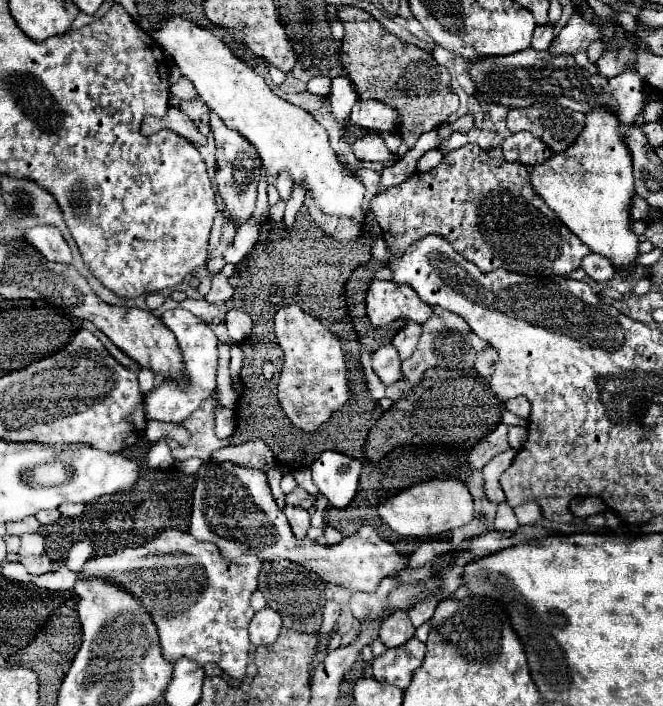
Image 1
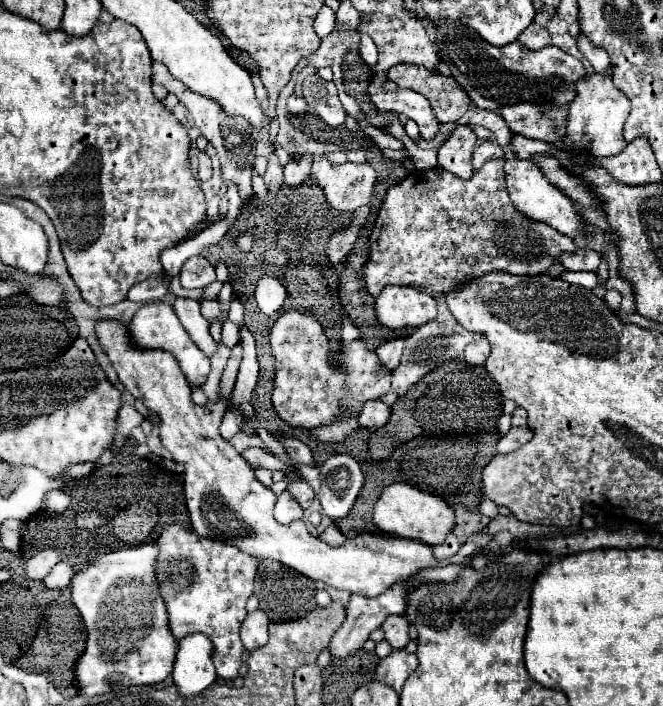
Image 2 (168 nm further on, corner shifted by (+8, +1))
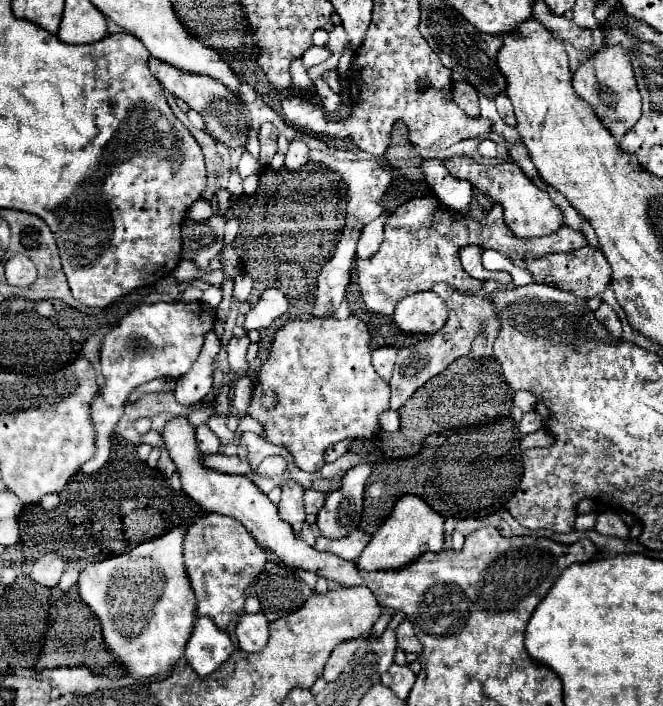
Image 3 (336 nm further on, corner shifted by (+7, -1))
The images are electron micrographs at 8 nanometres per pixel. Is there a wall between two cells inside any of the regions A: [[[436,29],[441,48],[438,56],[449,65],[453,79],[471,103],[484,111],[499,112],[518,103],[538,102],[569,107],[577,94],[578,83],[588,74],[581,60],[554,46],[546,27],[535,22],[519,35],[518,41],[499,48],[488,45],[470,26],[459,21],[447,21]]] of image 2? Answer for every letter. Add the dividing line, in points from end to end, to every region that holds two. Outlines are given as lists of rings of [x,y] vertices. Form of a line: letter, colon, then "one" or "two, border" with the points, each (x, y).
A: two, border (518, 41), (528, 49), (535, 50), (551, 43)

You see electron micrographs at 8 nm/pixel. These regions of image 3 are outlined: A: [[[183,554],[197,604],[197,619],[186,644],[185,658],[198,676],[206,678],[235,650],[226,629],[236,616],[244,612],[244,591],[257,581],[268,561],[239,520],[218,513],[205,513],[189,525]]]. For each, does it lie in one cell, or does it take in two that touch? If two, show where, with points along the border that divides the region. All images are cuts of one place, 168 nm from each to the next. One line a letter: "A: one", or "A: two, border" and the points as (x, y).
A: two, border (197, 618), (207, 615), (220, 628), (225, 630)

